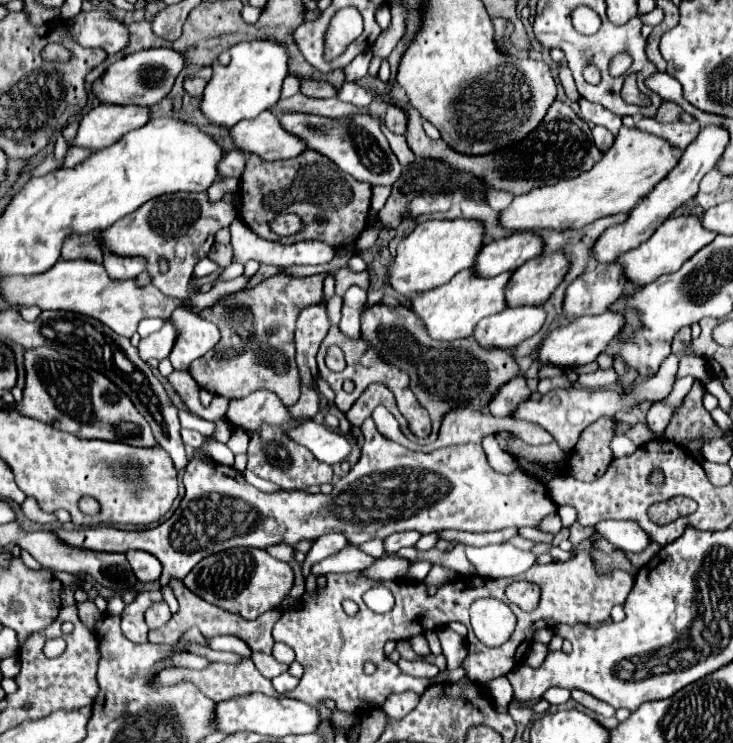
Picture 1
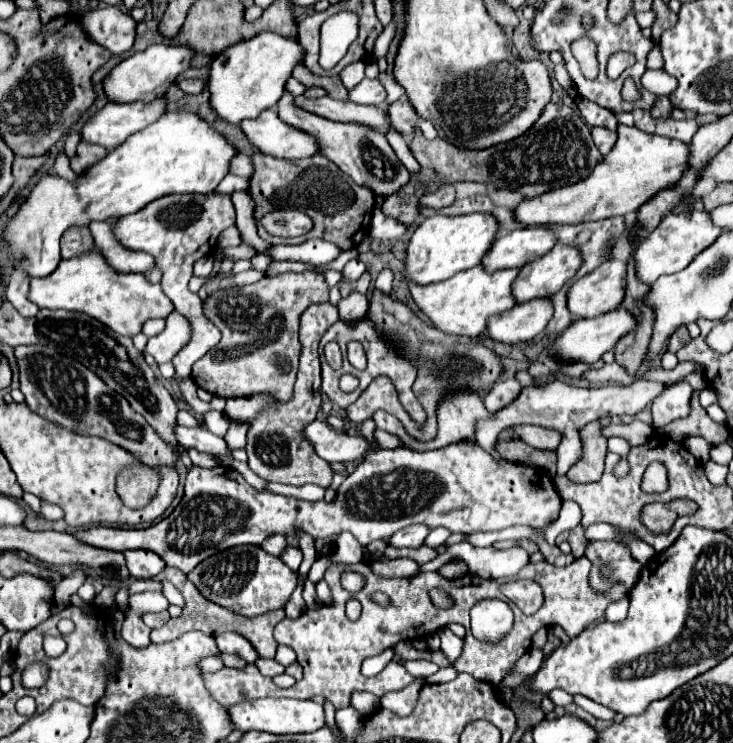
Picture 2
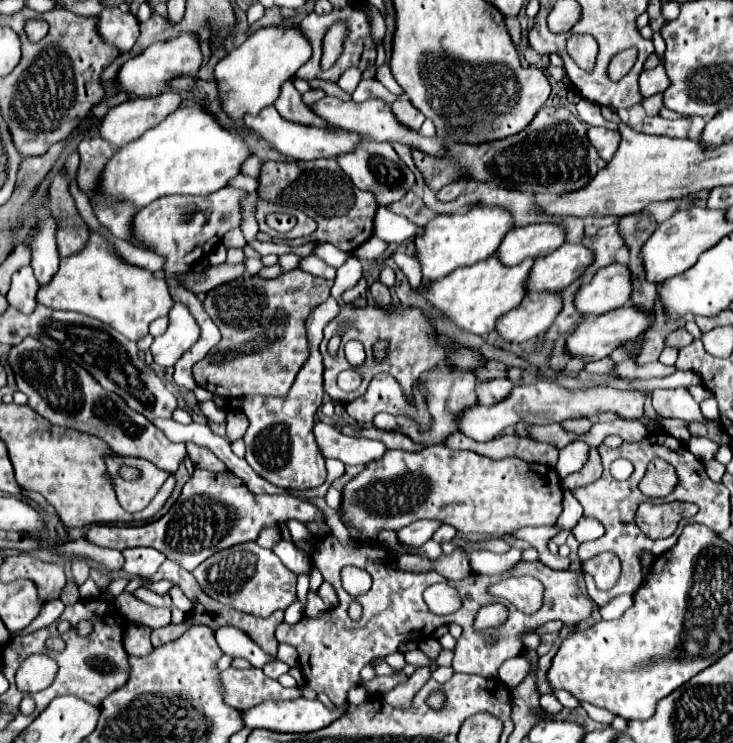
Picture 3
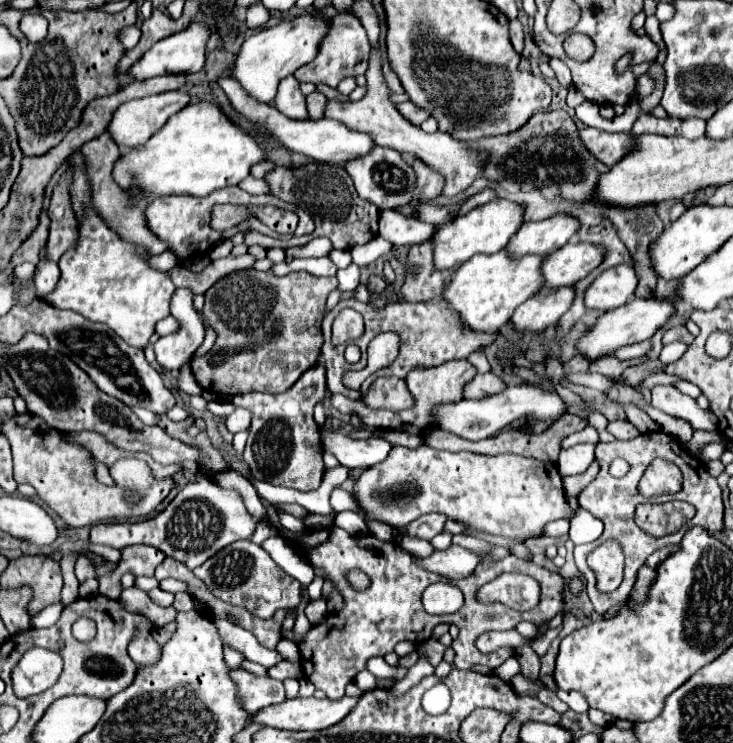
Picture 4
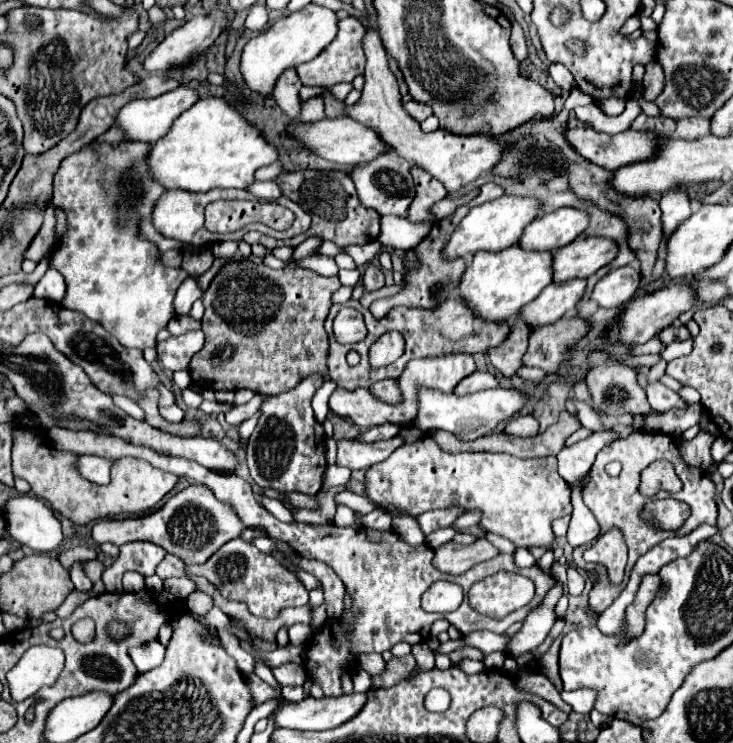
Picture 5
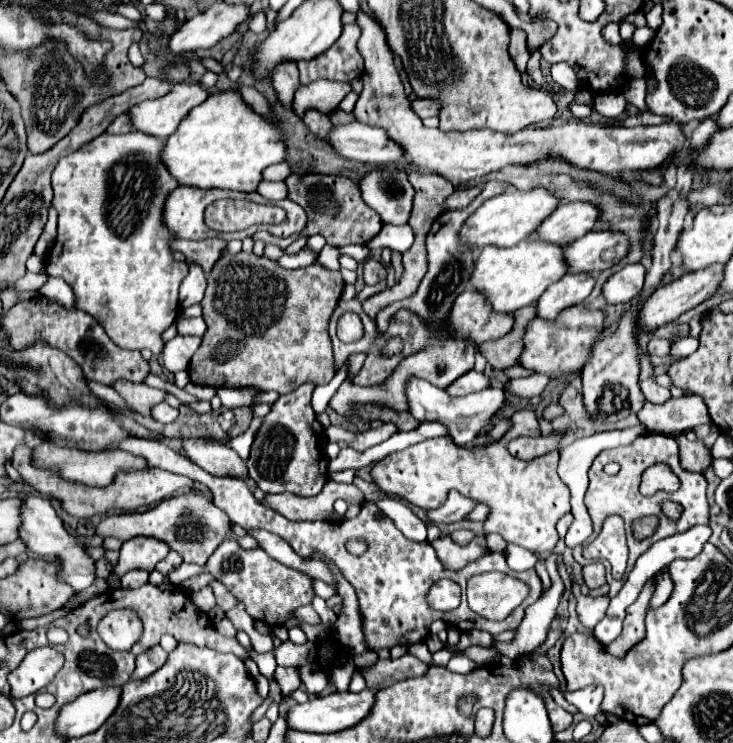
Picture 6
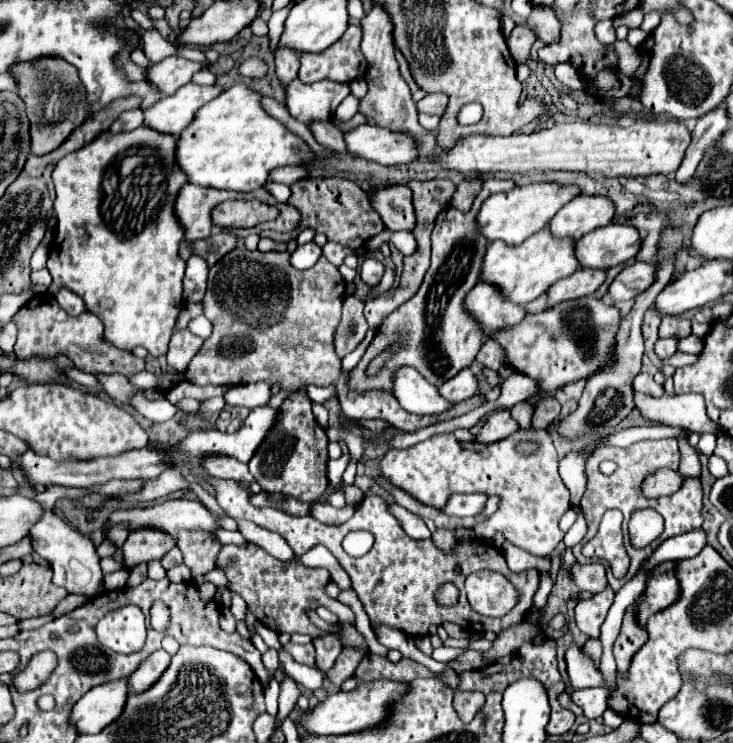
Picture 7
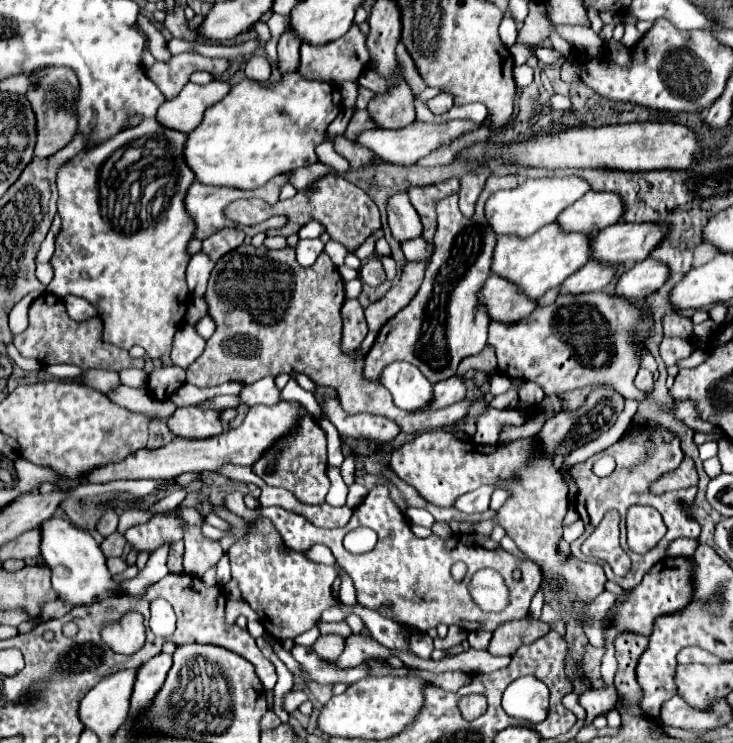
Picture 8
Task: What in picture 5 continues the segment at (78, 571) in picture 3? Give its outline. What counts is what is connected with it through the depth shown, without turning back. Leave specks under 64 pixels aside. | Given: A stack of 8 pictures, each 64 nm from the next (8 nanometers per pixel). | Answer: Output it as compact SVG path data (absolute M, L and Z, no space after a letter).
M90 560L90 562L84 562L84 568L88 568L88 576L92 582L100 580L102 578L102 572L106 570L106 566L100 562L100 560Z

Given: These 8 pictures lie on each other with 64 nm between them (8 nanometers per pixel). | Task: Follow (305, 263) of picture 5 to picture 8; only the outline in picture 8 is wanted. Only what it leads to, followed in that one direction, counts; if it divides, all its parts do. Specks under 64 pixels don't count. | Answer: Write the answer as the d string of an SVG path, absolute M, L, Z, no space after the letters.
M330 240L328 244L326 244L326 250L324 250L330 258L332 258L332 262L336 264L336 266L342 266L344 264L344 258L346 258L346 254L348 254L348 250L340 244L340 242L334 242L334 240Z

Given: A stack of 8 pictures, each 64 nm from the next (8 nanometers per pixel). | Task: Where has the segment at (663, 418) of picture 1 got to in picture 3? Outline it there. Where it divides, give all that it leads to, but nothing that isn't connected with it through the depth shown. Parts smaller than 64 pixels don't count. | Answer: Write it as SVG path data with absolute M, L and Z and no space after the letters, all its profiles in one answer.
M674 388L674 390L652 390L652 406L658 416L664 418L678 418L684 416L704 416L700 412L698 402L690 396L686 388Z

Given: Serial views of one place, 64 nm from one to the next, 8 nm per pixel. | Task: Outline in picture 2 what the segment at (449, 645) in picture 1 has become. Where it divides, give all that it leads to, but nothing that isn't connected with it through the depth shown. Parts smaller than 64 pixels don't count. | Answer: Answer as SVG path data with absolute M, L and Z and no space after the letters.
M448 628L438 630L438 636L440 636L440 640L442 640L440 650L450 658L450 662L454 662L454 660L460 656L460 652L462 652L462 638L454 636Z

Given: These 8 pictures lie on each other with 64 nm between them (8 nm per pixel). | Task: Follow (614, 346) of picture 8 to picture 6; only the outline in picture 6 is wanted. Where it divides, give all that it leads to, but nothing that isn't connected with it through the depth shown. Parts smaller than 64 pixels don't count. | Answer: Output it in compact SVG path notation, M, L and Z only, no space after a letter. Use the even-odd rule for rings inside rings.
M574 304L570 308L564 308L560 316L556 316L554 320L544 320L540 316L532 318L522 336L524 350L518 358L520 366L536 374L546 374L550 380L558 380L582 372L582 368L588 362L592 346L598 342L604 330L604 320L606 320L606 312L590 310L584 304ZM698 394L680 396L680 398L668 398L664 404L652 404L644 402L642 410L638 412L640 422L650 428L672 428L672 430L652 430L668 436L680 436L682 430L712 424L712 418L708 416L708 408Z

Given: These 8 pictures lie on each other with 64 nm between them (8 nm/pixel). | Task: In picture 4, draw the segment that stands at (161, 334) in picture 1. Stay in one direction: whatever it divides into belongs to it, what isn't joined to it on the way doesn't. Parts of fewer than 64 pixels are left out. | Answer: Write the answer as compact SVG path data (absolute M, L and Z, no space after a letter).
M176 288L170 302L170 312L180 322L180 330L170 336L162 336L154 344L156 360L166 370L180 370L204 342L206 332L202 318L192 308L192 300L192 290Z

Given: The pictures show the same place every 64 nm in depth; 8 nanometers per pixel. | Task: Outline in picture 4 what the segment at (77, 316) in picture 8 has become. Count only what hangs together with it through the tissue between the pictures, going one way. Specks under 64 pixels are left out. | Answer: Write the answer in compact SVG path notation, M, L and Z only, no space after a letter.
M42 250L38 270L36 270L36 296L48 296L50 292L56 290L56 284L60 280L60 270L58 264L46 260L46 250Z

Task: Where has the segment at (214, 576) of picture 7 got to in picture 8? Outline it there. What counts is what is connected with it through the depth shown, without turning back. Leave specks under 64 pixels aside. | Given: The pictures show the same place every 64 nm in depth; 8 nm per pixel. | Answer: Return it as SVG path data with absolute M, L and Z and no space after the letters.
M224 552L217 564L216 580L220 586L225 586L231 580L230 560L227 552Z

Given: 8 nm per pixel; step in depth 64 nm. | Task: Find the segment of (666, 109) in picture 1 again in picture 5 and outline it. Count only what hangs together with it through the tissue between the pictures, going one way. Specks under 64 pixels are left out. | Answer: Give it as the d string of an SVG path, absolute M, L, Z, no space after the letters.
M656 62L646 64L646 74L644 74L642 84L644 84L644 98L654 102L654 98L664 88L664 72L660 72L660 64L656 64Z

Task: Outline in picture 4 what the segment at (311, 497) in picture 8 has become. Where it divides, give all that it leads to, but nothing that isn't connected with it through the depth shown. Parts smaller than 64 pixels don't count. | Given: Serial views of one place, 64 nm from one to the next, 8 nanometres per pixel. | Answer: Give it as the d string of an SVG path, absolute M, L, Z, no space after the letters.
M324 366L310 368L300 380L284 394L238 394L232 398L234 406L252 410L250 436L244 448L244 460L252 470L252 476L260 482L274 486L286 486L296 490L316 490L322 482L322 442L320 428L314 422L312 410L326 396L326 372Z

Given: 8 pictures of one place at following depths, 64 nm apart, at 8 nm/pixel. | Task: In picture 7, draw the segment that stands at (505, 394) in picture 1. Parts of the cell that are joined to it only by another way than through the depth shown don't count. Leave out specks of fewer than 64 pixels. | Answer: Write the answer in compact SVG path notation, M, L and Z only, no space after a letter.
M464 368L454 378L450 378L444 384L440 384L438 386L438 392L442 394L444 400L462 402L462 400L470 398L472 394L476 394L476 388L478 388L478 382L476 382L474 374L468 368Z

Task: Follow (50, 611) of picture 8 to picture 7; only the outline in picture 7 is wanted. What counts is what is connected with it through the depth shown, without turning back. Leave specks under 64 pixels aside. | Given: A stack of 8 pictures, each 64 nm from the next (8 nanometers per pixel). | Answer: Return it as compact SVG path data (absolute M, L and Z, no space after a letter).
M68 594L62 602L58 602L58 606L54 608L52 616L54 616L54 618L58 618L58 616L62 616L62 614L68 614L68 612L72 612L74 608L82 606L84 602L86 602L86 598L84 598L84 596L72 596L72 594Z

